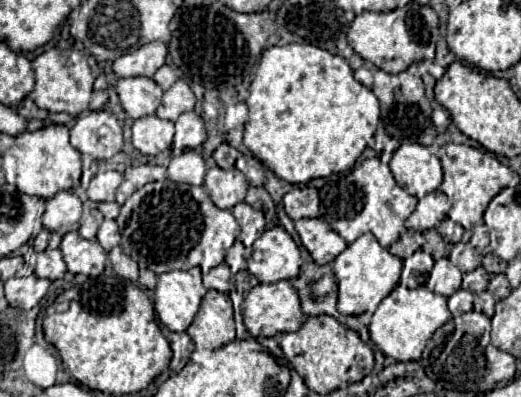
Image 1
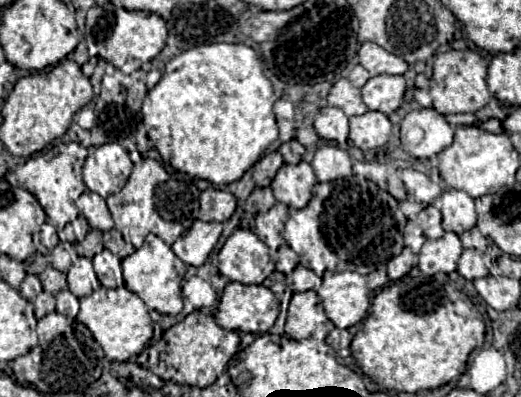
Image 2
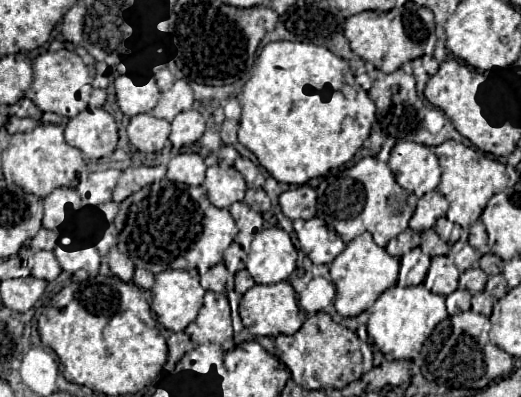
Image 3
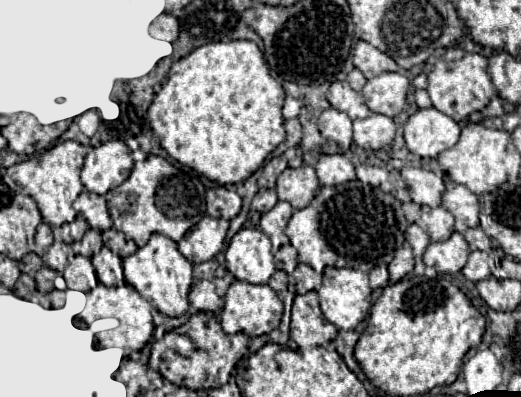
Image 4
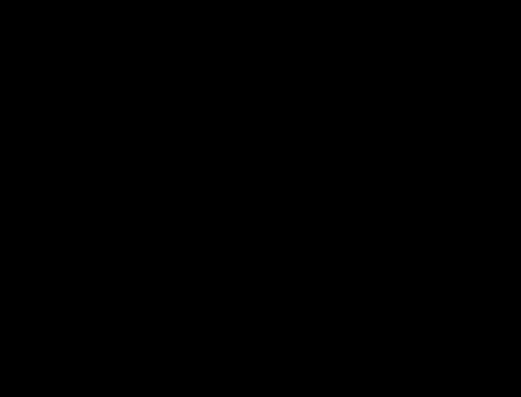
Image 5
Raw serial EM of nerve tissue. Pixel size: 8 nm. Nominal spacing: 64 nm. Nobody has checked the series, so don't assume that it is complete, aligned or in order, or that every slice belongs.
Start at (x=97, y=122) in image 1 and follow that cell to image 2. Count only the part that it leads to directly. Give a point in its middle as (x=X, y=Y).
(x=426, y=132)

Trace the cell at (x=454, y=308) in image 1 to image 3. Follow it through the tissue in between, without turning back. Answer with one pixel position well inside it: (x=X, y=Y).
(x=458, y=302)

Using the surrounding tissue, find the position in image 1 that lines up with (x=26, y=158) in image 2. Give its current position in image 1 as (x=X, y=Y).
(x=499, y=158)

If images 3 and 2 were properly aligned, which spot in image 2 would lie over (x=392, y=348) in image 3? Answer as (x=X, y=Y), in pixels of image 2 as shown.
(x=130, y=348)

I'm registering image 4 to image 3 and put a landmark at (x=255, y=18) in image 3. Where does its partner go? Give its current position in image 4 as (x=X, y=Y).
(x=265, y=18)

